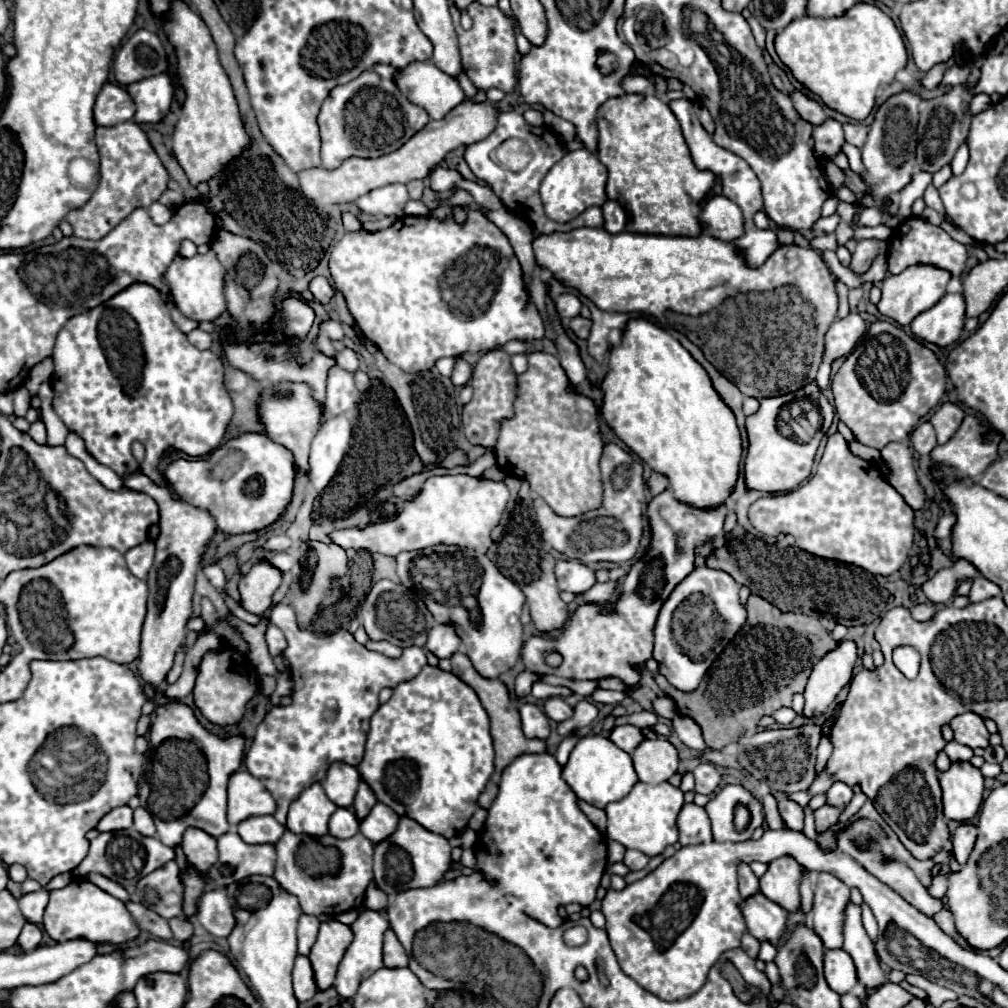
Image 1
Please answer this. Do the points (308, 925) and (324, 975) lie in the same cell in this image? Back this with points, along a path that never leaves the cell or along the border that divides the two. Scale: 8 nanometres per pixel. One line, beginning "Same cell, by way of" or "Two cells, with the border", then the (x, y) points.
Two cells, with the border (308, 957), (308, 954), (310, 953), (312, 946), (314, 946), (314, 944), (316, 943), (321, 923)

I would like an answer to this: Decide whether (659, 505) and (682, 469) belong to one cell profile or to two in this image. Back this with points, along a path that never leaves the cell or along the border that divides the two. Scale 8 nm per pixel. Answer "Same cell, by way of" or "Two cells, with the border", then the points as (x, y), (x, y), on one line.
Two cells, with the border (669, 487), (675, 492), (678, 500), (690, 503), (692, 506), (716, 507), (719, 506), (719, 503), (724, 503)

